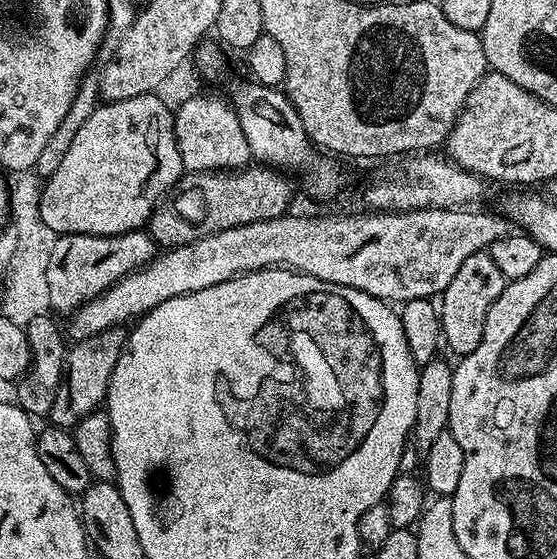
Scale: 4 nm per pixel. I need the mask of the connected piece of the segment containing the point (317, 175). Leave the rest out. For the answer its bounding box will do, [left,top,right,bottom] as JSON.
[230,84,344,197]

